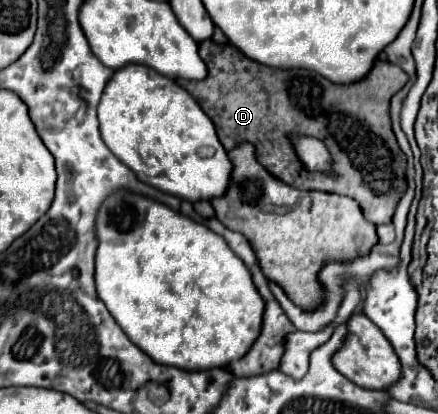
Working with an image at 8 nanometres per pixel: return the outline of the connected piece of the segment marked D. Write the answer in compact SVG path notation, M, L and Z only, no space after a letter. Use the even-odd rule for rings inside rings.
M213 40L199 44L199 54L207 64L209 76L203 82L179 82L203 108L203 112L211 118L217 128L217 136L221 144L231 150L235 144L251 142L257 148L257 160L279 180L287 182L299 190L323 190L341 196L353 198L365 216L367 222L379 226L389 224L401 196L407 190L407 158L401 152L389 116L389 104L393 94L397 94L407 84L407 74L399 70L399 66L391 66L389 62L377 60L373 70L359 82L349 86L337 86L327 82L315 72L309 70L275 70L269 66L259 66L257 62L245 58L237 48L231 44L223 46L215 44ZM293 134L297 136L313 136L325 142L333 158L333 172L335 176L327 176L321 172L309 172L303 168L301 160L295 154Z

